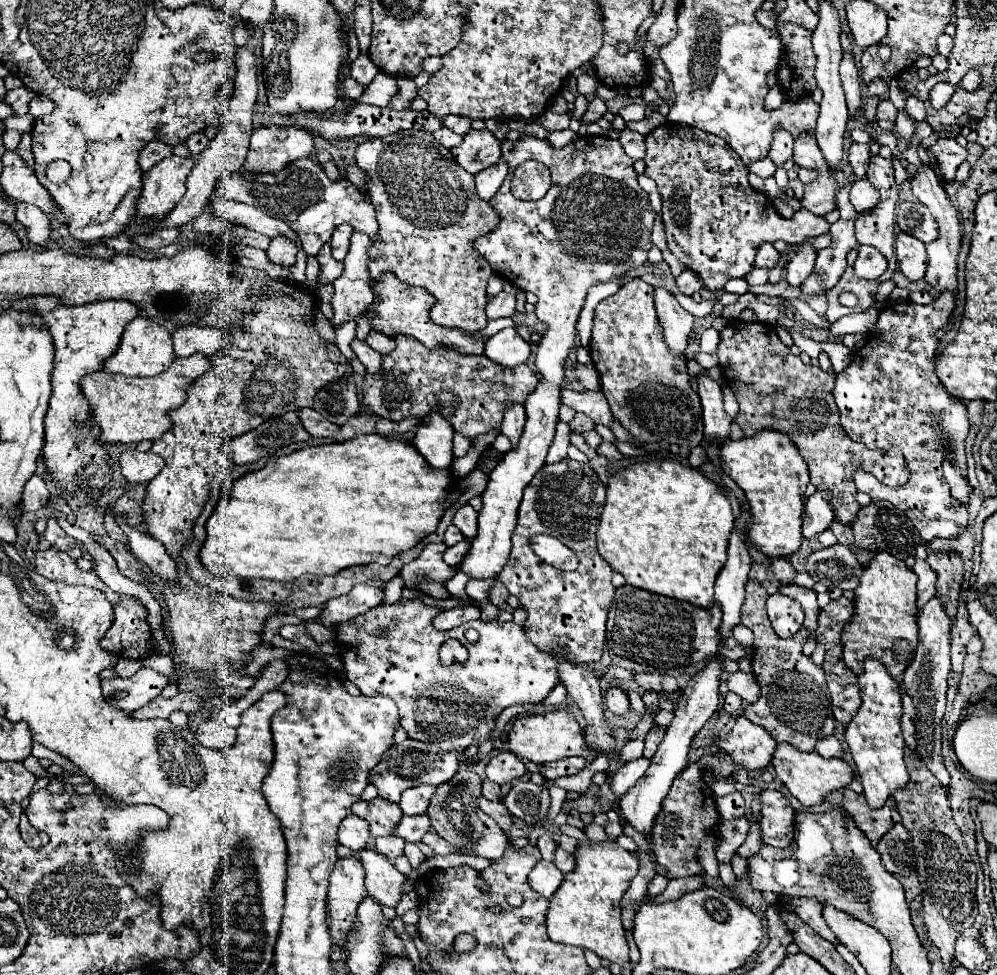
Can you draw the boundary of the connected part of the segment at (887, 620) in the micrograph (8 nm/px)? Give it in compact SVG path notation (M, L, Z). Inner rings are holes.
M877 552L877 556L871 560L871 564L863 570L861 584L855 590L855 600L853 600L855 618L843 632L843 660L853 670L855 676L863 674L863 660L871 656L873 660L879 660L885 664L885 668L893 680L901 682L901 674L913 660L913 654L917 648L917 616L913 614L913 610L917 610L915 584L917 584L917 576L913 574L913 570L903 560L899 560L887 552Z

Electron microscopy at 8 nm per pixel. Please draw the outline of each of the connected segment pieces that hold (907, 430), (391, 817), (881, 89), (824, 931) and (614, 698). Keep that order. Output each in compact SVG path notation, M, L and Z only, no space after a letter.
M943 292L939 300L933 300L931 304L913 304L909 300L887 304L879 312L879 320L873 326L873 330L867 336L867 342L853 352L851 364L837 374L835 390L833 396L837 400L840 412L840 423L851 440L863 442L867 448L901 448L905 454L905 460L909 470L911 470L911 480L903 488L889 488L873 478L869 472L855 472L853 480L857 478L857 490L869 494L873 500L889 500L897 510L905 512L917 532L921 534L923 542L931 542L935 538L953 538L955 534L963 532L967 528L967 506L961 506L957 500L951 498L949 494L949 484L943 476L943 456L945 452L939 448L939 440L943 440L947 434L957 432L957 466L961 466L963 472L967 472L965 466L965 450L963 450L963 440L967 438L969 432L969 422L967 422L967 406L961 400L955 400L945 386L941 384L937 374L935 374L935 350L939 342L933 342L933 332L943 328L949 322L951 310L955 298L949 292Z
M375 798L371 802L357 800L351 806L351 812L369 822L373 838L391 836L397 822L401 822L401 818L403 818L401 808L397 804L393 804L393 802L385 802L383 798Z
M877 78L877 80L871 80L871 82L869 82L869 86L867 86L867 96L887 96L887 94L889 94L887 80Z
M793 898L793 910L795 910L795 914L805 922L805 924L809 924L819 936L823 936L825 940L829 940L831 944L841 944L837 938L835 938L835 934L833 934L833 930L825 924L825 920L823 920L823 916L821 916L821 902L817 902L817 898Z
M617 686L609 688L605 692L605 708L611 710L613 714L619 714L619 716L627 714L629 712L629 698L627 698L627 694L621 688L617 688Z

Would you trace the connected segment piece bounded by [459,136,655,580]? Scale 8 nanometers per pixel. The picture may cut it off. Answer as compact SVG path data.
M521 136L515 142L503 140L501 154L503 154L503 158L507 156L511 168L519 166L525 160L543 162L551 170L553 184L541 200L525 202L525 200L517 200L511 194L509 182L505 180L503 186L499 188L499 192L491 198L493 208L501 214L501 222L499 222L497 230L493 230L487 236L477 238L473 246L481 256L487 258L487 262L491 264L491 268L495 272L503 274L503 278L509 284L513 284L515 288L519 288L523 292L533 292L537 296L535 316L547 324L547 332L543 334L543 340L541 340L541 344L537 348L537 356L535 356L535 366L541 374L539 374L537 388L533 390L533 394L529 394L529 398L525 402L527 424L525 424L521 442L517 446L517 450L507 452L499 460L495 470L489 474L487 490L481 496L483 508L479 512L479 532L477 532L477 538L471 542L469 554L463 558L463 562L459 566L469 578L477 578L477 580L497 578L499 570L509 560L511 534L513 534L513 526L517 520L517 508L523 498L523 490L533 480L537 470L545 464L545 456L553 442L555 426L559 422L559 406L561 406L559 388L561 388L563 376L565 376L567 354L573 348L573 342L577 336L575 326L577 326L579 312L585 302L585 292L597 282L623 276L623 274L643 266L647 262L647 252L653 246L651 228L655 222L653 206L649 206L647 194L637 184L637 172L633 170L633 160L625 154L619 140L613 140L609 136L583 136L583 138L577 138L569 146L555 150L547 140L539 140L533 136Z

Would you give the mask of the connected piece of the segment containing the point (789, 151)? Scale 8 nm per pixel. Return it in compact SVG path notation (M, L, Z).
M777 128L777 132L773 132L769 158L773 160L775 166L783 166L791 156L793 156L793 136L787 130Z

